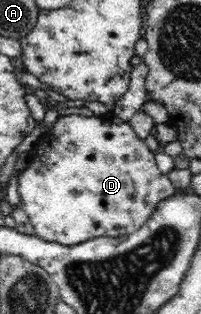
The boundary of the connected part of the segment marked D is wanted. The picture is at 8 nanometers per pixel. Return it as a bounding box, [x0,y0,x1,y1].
[17,114,176,245]

